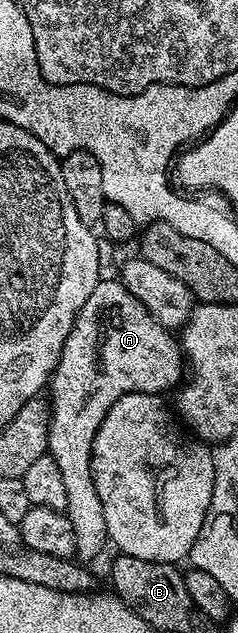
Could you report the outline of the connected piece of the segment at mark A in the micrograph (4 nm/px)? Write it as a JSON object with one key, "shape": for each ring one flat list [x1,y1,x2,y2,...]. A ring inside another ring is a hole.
{"shape":[[102,280,97,283,95,292,87,296,87,304,77,314,75,324,63,344,63,352,59,356,57,371,50,378,47,387,47,401,49,403,49,448,47,453,53,457,55,464,59,464,59,472,63,472,63,484,67,488,67,508,64,513,69,515,71,528,75,532,77,541,76,557,97,558,101,549,109,542,107,519,103,517,103,504,99,504,99,492,95,492,95,482,91,476,91,452,95,432,107,416,111,404,128,394,160,394,165,390,172,391,180,387,183,375,187,370,187,363,182,355,176,337,173,338,168,329,160,326,156,320,127,292,127,288,120,280]]}

